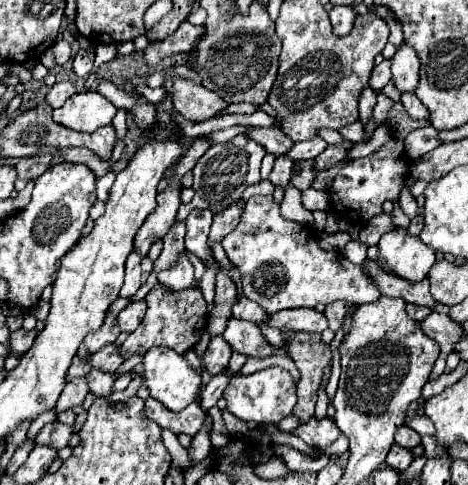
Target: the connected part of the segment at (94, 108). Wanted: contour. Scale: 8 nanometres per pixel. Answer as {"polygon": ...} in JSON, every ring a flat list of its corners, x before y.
{"polygon":[[77,92,61,108,53,110,53,118,71,130,95,132,111,124,115,112,117,108,99,92]]}

